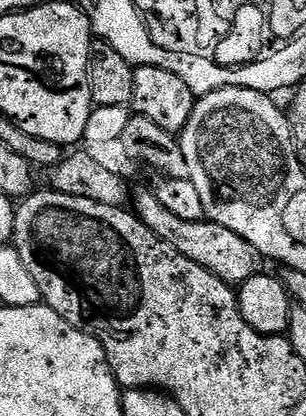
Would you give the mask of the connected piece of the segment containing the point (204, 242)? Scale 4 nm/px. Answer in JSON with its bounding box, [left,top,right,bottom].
[133,189,264,288]

